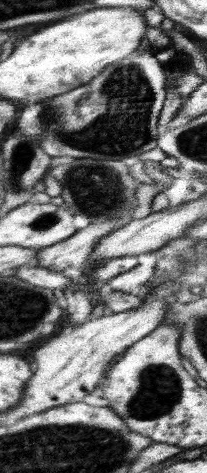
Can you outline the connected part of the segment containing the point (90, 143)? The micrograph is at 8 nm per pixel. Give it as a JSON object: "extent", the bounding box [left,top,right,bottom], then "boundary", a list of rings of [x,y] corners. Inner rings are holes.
{"extent":[17,51,165,160],"boundary":[[[151,51],[132,52],[104,68],[92,81],[62,95],[20,108],[17,123],[20,135],[38,140],[50,157],[86,157],[121,160],[157,146],[158,121],[165,96],[165,65]]]}

